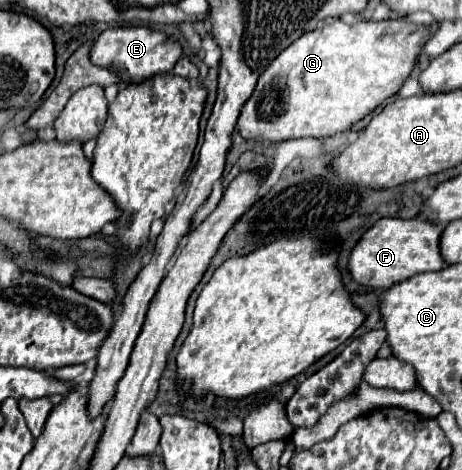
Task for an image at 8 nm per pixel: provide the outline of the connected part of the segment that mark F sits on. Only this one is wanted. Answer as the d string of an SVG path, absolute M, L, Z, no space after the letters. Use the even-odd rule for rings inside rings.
M380 218L370 230L356 242L348 256L348 272L354 282L370 288L386 288L394 282L406 280L414 274L434 272L446 266L440 256L440 234L444 226L428 220L402 220L402 218Z

